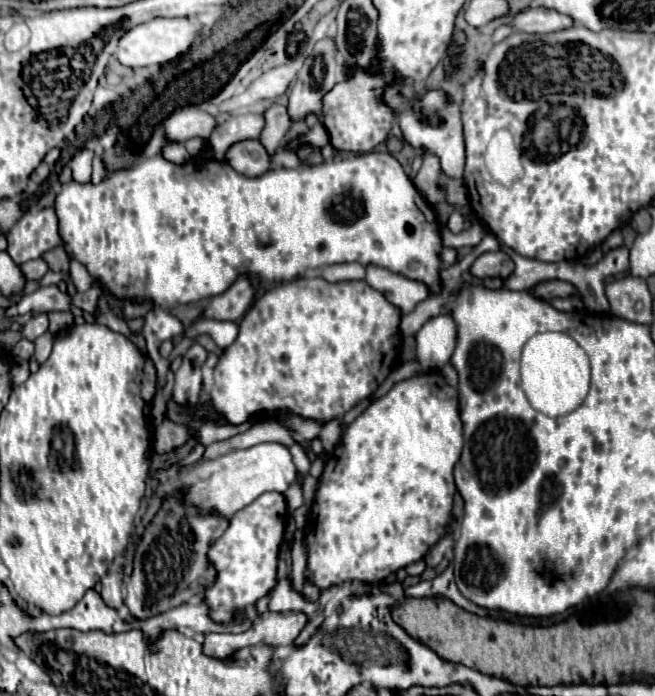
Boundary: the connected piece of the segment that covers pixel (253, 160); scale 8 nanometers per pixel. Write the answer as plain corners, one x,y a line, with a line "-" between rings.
244,140
226,152
226,162
244,176
260,176
270,168
270,156
258,140

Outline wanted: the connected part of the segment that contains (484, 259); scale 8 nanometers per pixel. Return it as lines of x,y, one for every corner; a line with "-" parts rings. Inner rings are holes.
484,252
470,266
472,278
478,278
478,280
484,280
484,278
500,278
500,276
506,278
506,276
512,274
512,270
514,270
514,262
504,252
-
500,266
502,266
502,274
500,274

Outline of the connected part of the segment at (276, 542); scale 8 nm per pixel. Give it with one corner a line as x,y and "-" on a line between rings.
266,492
250,506
238,510
232,516
228,530
208,550
208,560
216,566
218,580
210,590
206,590
206,602
210,604
212,618
216,622
228,622
234,610
252,606
258,598
262,598
276,586
278,548
284,536
286,516
286,498
278,492

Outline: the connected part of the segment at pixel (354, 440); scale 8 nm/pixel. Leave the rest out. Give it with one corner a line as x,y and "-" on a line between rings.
416,374
390,388
344,428
342,442
326,458
316,500
310,510
310,524
304,528
308,548
306,574
318,588
344,580
382,582
398,568
404,568
428,554
446,534
452,518
454,464
462,452
462,420
458,412
458,390
442,374

